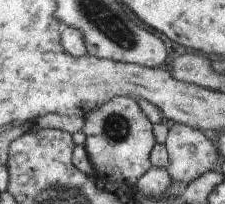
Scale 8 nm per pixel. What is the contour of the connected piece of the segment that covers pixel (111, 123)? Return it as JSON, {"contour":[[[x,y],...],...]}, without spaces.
{"contour":[[[115,96],[89,110],[83,118],[83,141],[88,162],[96,175],[116,184],[134,184],[150,167],[149,154],[154,146],[151,122],[134,98]]]}

